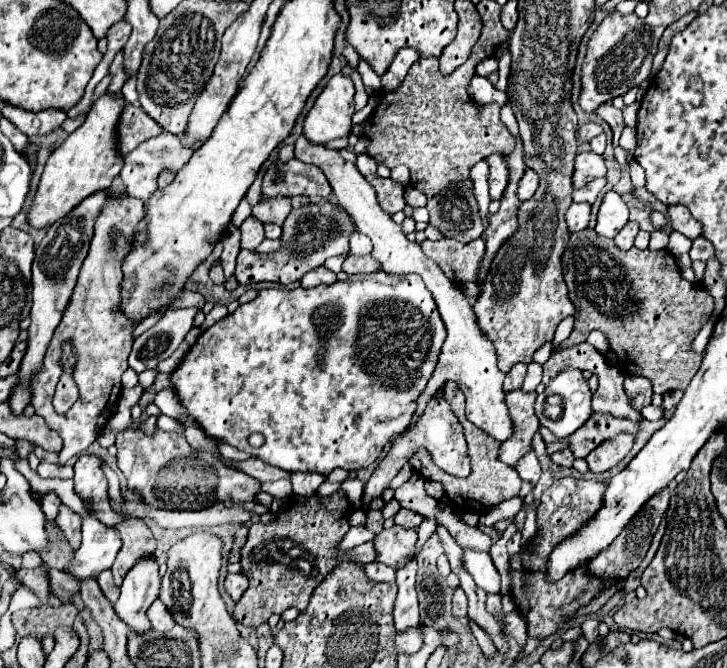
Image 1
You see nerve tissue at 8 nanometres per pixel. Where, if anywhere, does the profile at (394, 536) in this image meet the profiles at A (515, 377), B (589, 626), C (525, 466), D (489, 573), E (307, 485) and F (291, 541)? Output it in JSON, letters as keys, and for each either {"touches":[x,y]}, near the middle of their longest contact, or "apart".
{"A":"apart","B":"apart","C":"apart","D":"apart","E":"apart","F":{"touches":[375,549]}}

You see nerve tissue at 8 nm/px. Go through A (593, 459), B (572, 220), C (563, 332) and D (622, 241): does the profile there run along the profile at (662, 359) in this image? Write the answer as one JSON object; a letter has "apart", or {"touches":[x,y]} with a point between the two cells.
{"A":"apart","B":{"touches":[579,230]},"C":{"touches":[571,331]},"D":{"touches":[620,247]}}

